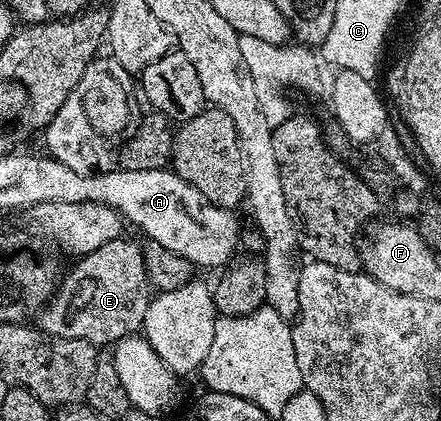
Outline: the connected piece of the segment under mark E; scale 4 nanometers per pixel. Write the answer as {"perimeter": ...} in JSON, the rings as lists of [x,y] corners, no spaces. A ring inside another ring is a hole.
{"perimeter":[[[120,235],[76,261],[64,277],[62,274],[50,301],[39,310],[38,328],[51,337],[85,339],[97,347],[111,347],[123,337],[138,334],[153,298],[140,242],[126,241],[126,236]]]}

